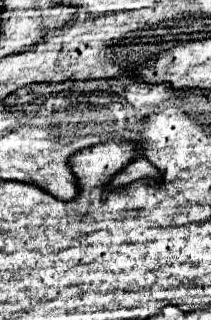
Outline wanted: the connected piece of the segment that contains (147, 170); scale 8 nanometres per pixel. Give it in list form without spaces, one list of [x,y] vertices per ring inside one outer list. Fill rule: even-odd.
[[[139,156],[139,158],[131,160],[131,164],[125,166],[121,172],[117,172],[117,176],[113,176],[113,180],[105,186],[105,192],[115,190],[115,188],[129,184],[129,182],[135,182],[139,178],[153,178],[161,184],[161,172],[145,156]]]

